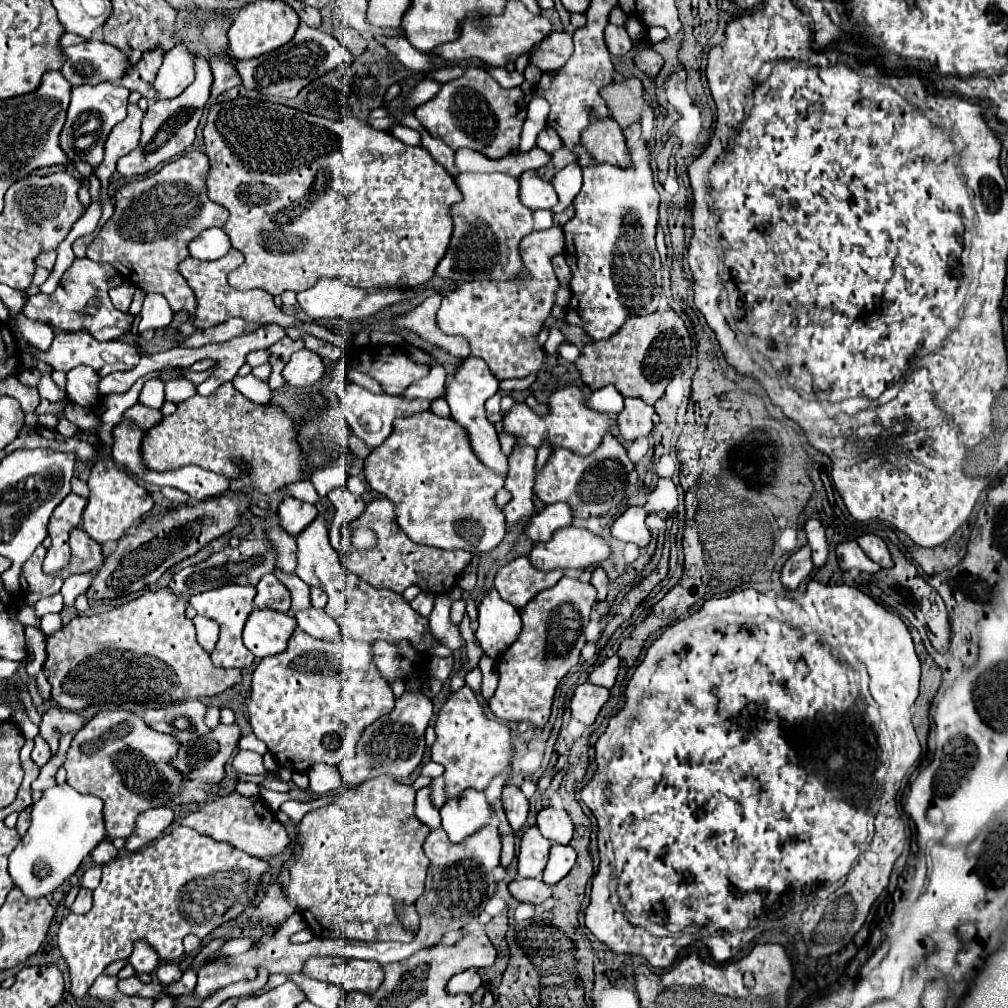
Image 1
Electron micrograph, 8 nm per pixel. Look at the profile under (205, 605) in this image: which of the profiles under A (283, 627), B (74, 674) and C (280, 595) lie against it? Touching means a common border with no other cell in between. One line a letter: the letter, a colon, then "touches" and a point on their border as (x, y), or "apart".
A: touches (242, 634)
B: touches (222, 667)
C: touches (254, 596)

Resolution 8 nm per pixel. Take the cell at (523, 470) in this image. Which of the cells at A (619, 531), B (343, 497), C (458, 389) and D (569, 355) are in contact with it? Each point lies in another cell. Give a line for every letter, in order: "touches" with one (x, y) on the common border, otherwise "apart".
A: apart
B: apart
C: touches (508, 467)
D: apart

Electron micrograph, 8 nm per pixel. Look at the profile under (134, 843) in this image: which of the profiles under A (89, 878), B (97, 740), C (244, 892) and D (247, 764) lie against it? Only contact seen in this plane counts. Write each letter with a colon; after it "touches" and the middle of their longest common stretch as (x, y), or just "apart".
A: apart
B: touches (143, 812)
C: touches (142, 847)
D: apart

